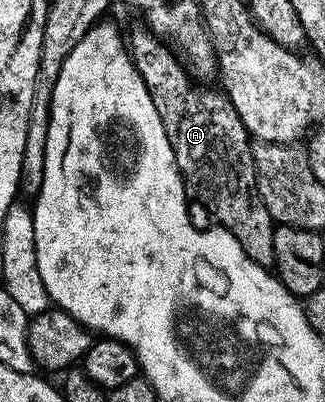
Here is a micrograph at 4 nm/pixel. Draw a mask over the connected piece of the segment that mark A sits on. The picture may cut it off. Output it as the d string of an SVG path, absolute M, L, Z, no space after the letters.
M141 26L128 36L134 65L138 67L142 81L150 91L156 114L160 114L160 122L164 122L168 142L172 142L174 157L182 172L182 178L186 181L189 195L193 199L195 196L200 203L207 204L214 211L214 216L218 219L215 221L238 239L240 246L244 246L244 250L257 264L273 265L272 234L276 221L270 217L270 211L258 196L258 175L254 169L254 149L250 133L246 131L240 114L236 114L225 91L195 83L187 65L181 59L178 61L161 42L163 41L146 26Z

